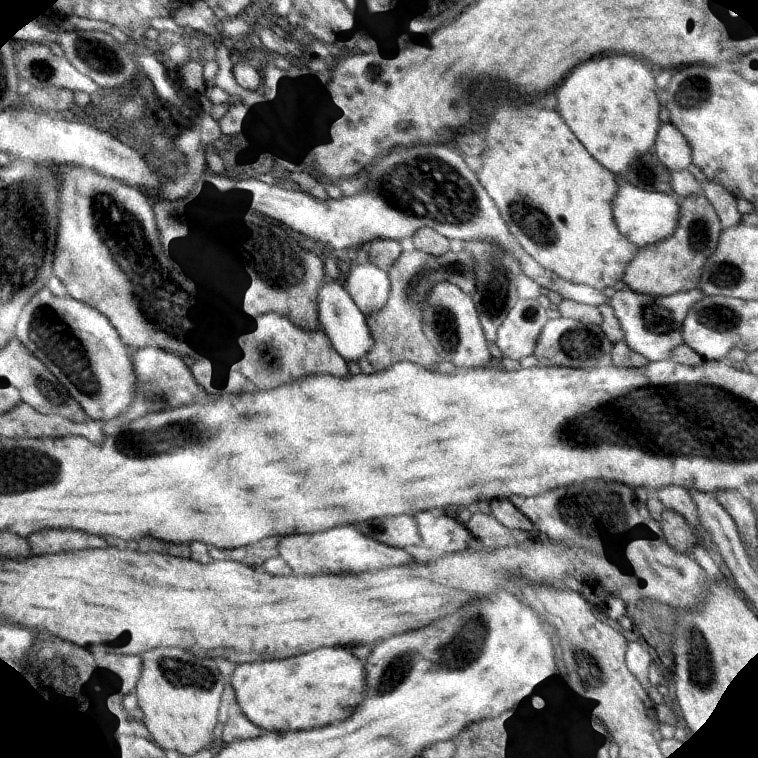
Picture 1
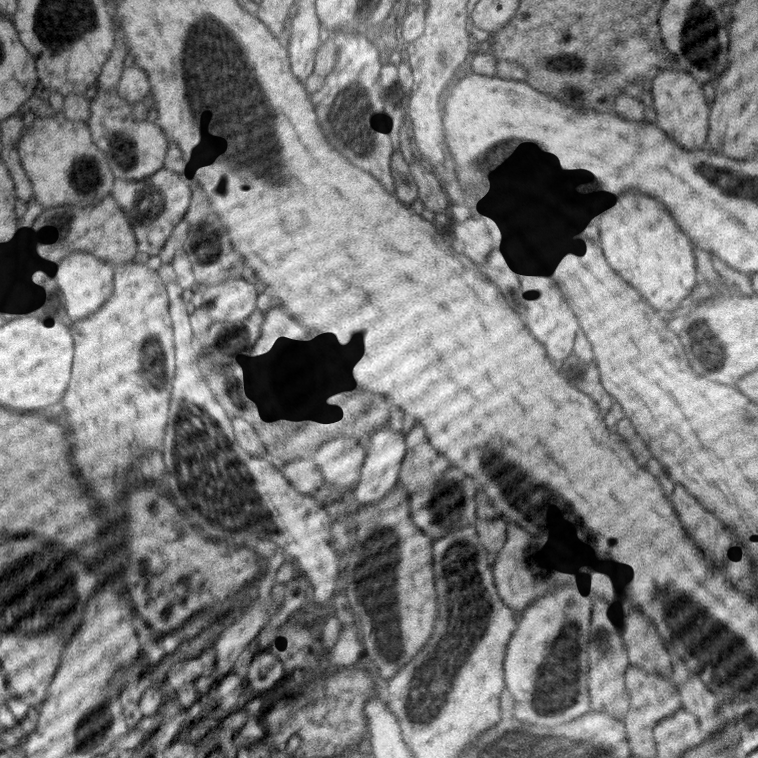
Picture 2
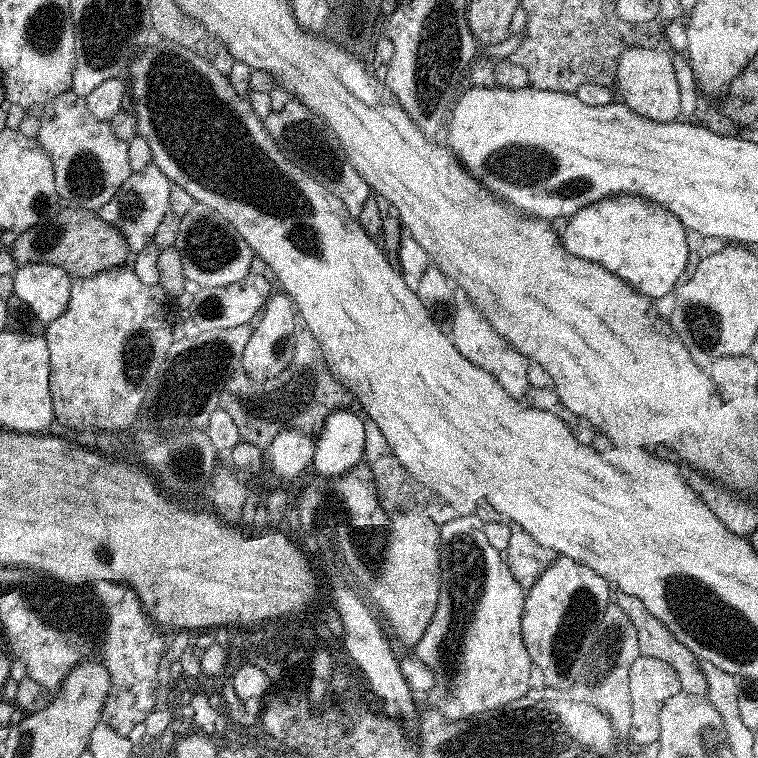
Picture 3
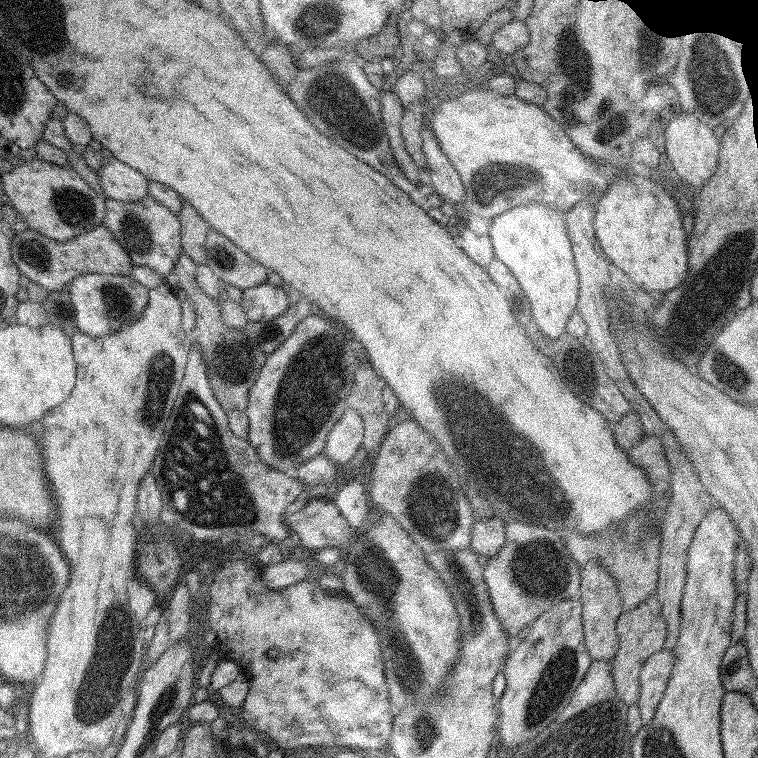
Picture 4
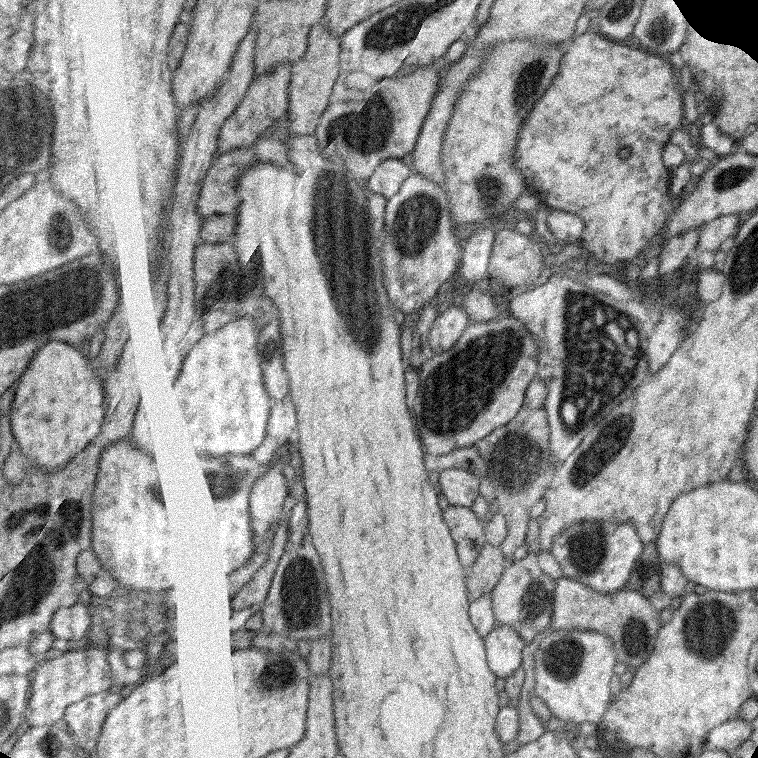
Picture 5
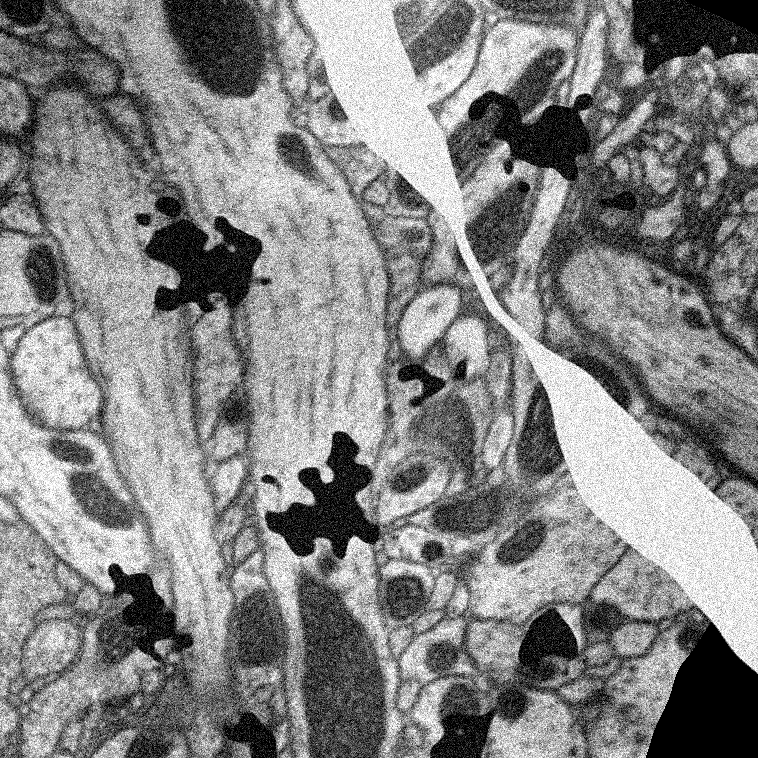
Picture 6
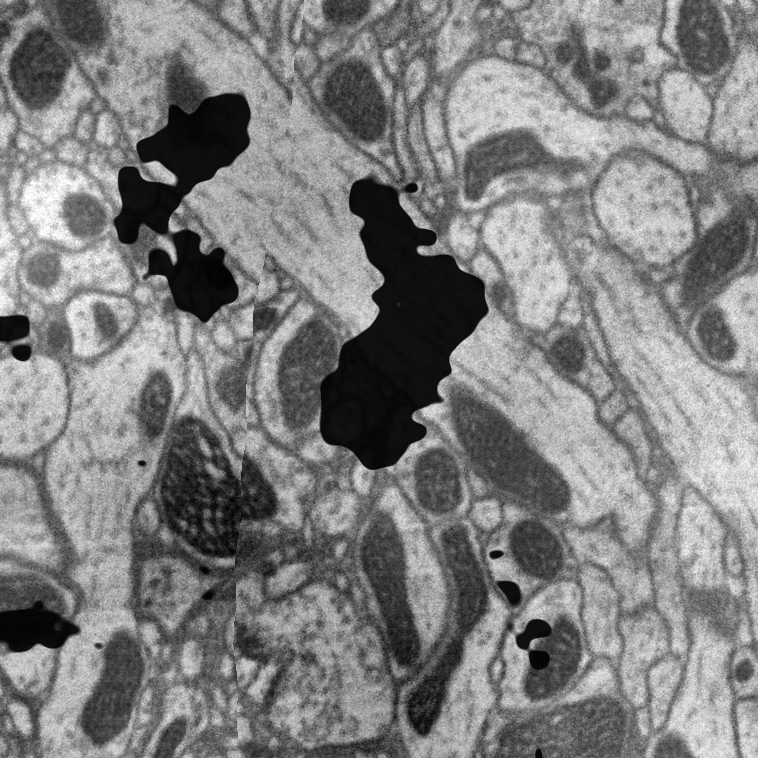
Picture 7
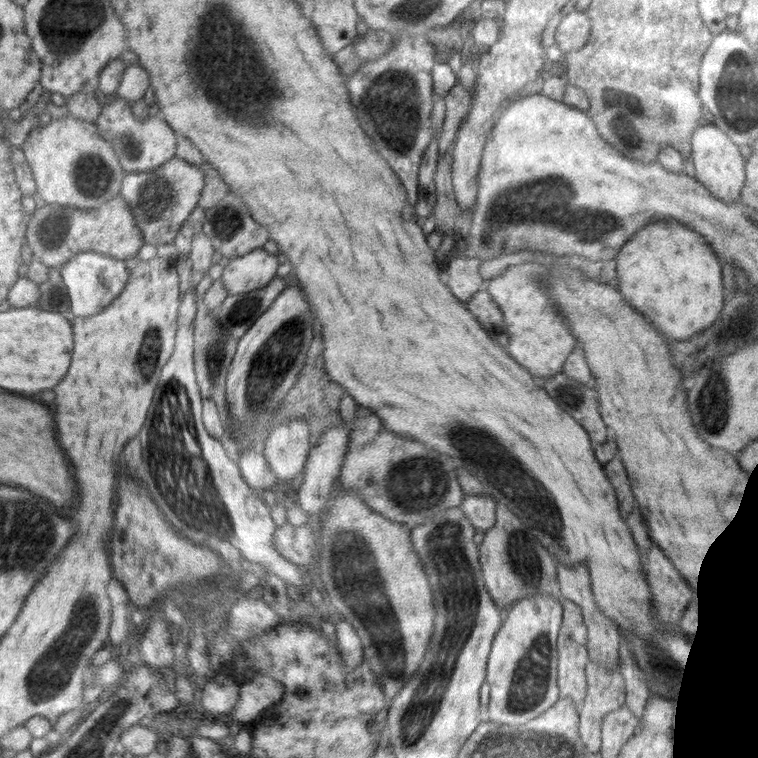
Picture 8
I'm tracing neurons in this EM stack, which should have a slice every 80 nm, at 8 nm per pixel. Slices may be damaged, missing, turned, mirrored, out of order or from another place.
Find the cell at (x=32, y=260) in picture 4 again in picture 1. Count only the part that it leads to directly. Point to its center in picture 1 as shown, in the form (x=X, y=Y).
(x=672, y=265)

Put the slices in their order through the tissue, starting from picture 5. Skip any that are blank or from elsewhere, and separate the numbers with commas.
5, 4, 7, 8, 2, 1, 6, 3

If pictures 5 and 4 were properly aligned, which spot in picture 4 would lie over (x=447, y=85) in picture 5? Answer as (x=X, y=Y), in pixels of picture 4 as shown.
(x=487, y=646)

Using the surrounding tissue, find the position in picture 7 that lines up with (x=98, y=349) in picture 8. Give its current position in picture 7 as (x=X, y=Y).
(x=97, y=393)

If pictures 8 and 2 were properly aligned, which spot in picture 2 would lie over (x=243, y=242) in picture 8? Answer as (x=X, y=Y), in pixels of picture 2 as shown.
(x=221, y=270)

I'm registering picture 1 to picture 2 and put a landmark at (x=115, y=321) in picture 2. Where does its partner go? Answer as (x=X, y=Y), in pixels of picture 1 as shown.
(x=584, y=216)

